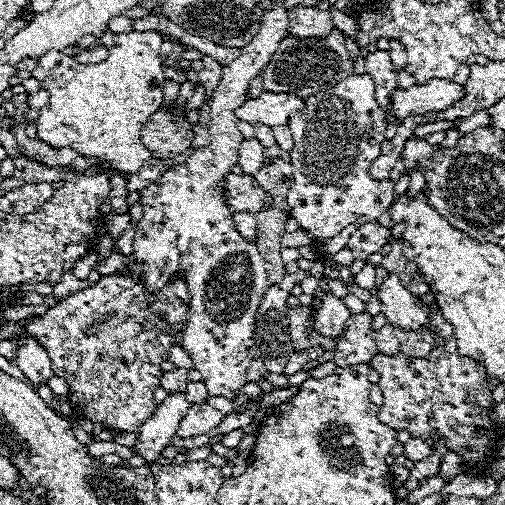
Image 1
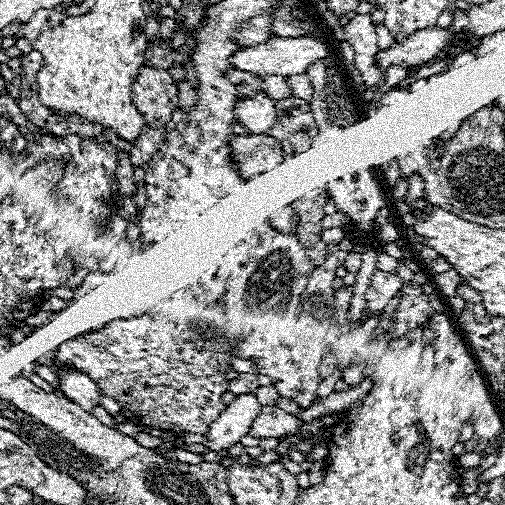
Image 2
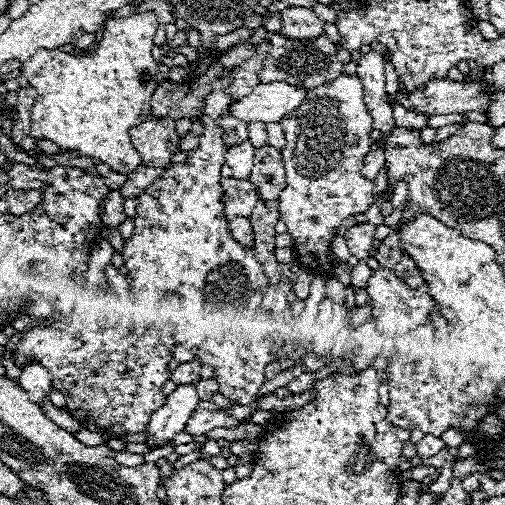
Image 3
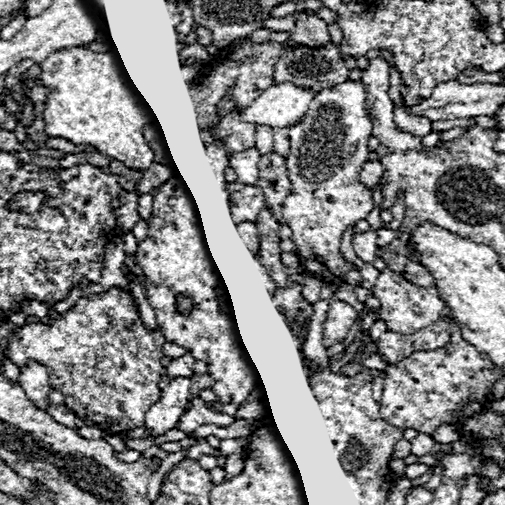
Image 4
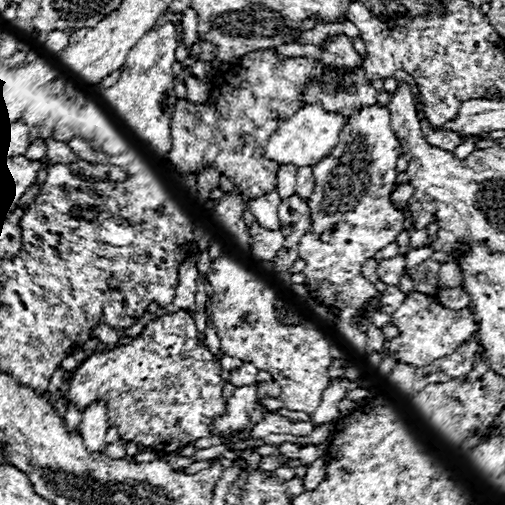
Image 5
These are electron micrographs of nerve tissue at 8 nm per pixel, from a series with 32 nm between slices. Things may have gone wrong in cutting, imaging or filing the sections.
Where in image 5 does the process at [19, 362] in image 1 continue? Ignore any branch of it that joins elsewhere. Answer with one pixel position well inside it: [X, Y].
[94, 425]

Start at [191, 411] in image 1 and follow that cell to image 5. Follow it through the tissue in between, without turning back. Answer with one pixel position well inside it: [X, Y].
[274, 424]

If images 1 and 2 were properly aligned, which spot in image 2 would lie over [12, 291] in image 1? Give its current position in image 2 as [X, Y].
[32, 297]

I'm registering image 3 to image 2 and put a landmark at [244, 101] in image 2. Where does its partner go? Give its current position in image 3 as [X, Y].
[233, 146]

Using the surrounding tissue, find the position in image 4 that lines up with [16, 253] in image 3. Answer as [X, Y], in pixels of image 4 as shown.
[27, 251]

